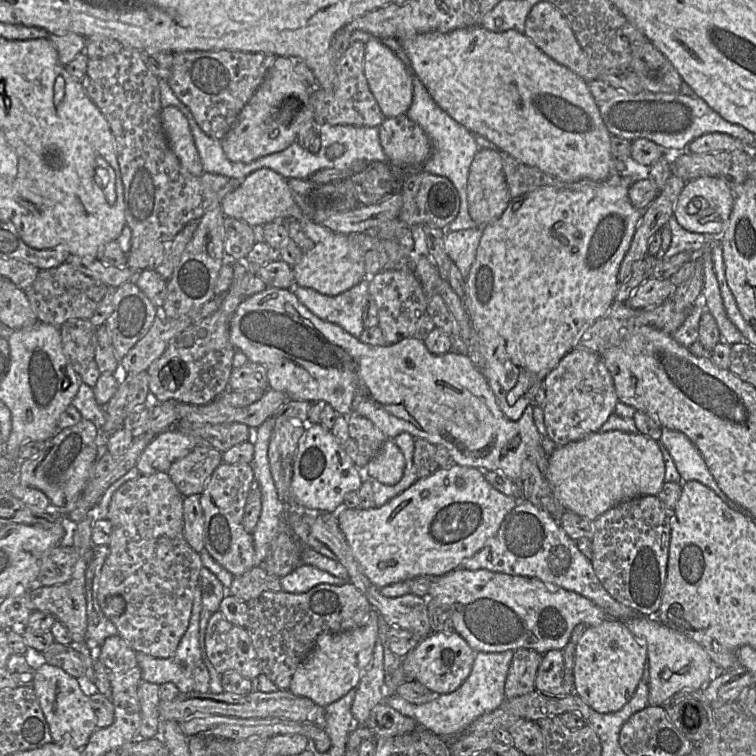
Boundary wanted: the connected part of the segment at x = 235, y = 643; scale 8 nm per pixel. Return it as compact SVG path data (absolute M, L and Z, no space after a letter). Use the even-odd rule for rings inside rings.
M220 611L213 613L208 621L205 653L220 674L236 671L252 680L262 672L246 628L230 623Z

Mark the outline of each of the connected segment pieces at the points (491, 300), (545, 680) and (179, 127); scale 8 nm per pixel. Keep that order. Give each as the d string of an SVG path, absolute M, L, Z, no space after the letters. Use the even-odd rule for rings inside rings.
M613 173L607 180L584 185L584 189L569 190L555 187L539 187L522 196L511 199L503 214L495 221L482 227L482 236L477 248L475 260L466 282L466 293L470 299L470 319L485 348L486 364L482 372L494 392L505 416L512 421L519 420L526 407L534 401L536 392L545 376L551 372L560 360L574 349L582 334L598 319L602 318L616 299L619 288L618 272L628 252L637 226L642 218L642 211L631 204L628 191L632 183L629 176ZM527 383L527 389L514 405L510 405L507 395L517 384Z
M550 650L543 655L535 679L535 689L551 696L574 693L574 677L565 672L563 651Z
M174 106L161 110L161 122L169 145L182 168L194 176L204 173L203 165L185 115Z

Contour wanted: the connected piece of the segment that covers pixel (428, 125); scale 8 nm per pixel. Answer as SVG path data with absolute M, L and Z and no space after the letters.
M413 72L412 84L413 100L406 115L423 129L432 145L432 154L422 165L422 169L424 172L446 177L453 184L459 196L460 206L457 216L441 230L443 230L443 234L445 234L451 231L478 228L469 214L467 198L469 169L474 156L479 150L479 146L474 140L474 135L463 125L451 118L436 104L423 83L413 74Z

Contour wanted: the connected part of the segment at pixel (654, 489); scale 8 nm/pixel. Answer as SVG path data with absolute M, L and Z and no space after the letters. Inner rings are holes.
M598 431L556 447L548 462L547 478L556 500L566 511L591 521L626 501L658 495L665 483L659 442L639 432Z

